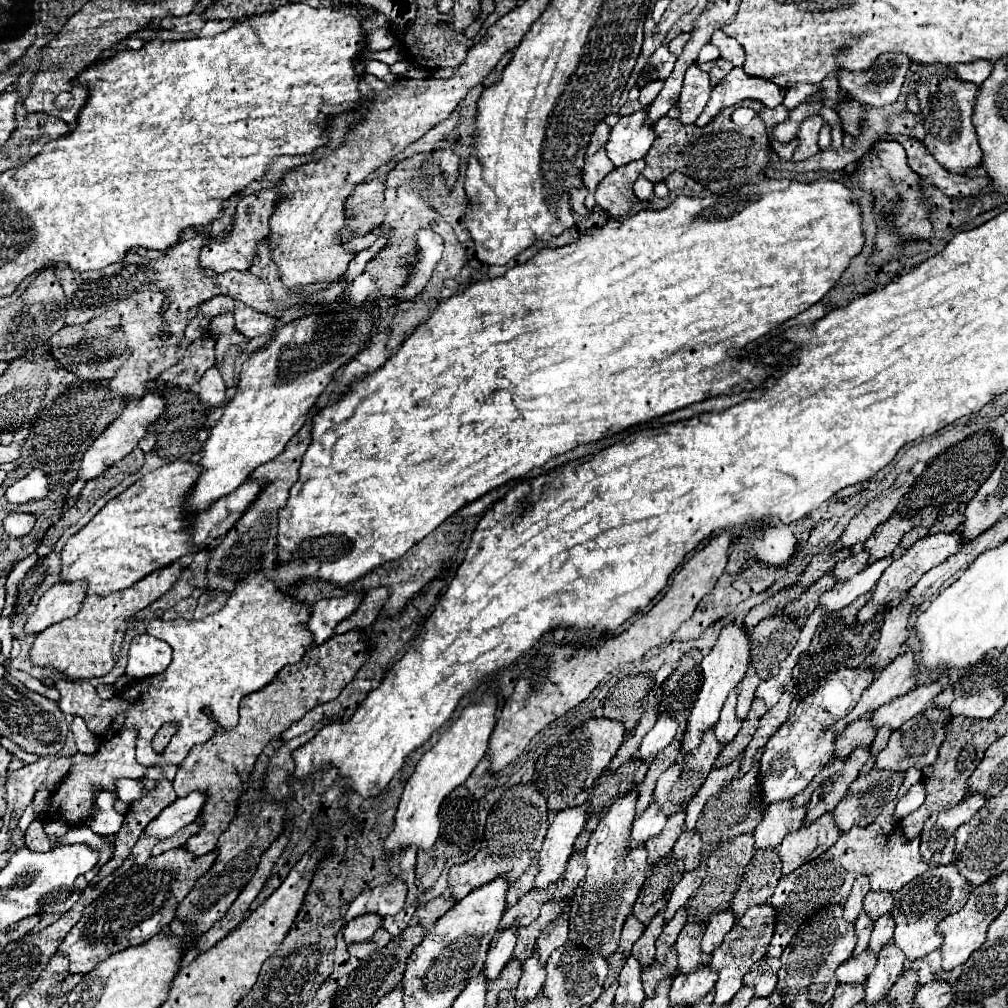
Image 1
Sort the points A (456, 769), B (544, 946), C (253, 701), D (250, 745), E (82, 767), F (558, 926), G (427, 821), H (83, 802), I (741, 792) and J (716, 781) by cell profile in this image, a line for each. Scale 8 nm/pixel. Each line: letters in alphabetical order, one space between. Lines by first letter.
A G
B F
C D
E H
I
J

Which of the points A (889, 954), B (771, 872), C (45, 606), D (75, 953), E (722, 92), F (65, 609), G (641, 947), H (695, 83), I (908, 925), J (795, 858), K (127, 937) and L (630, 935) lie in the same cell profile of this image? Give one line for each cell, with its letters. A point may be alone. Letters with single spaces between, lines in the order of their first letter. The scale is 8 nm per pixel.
A
B
C F
D K
E
G
H
I
J
L

